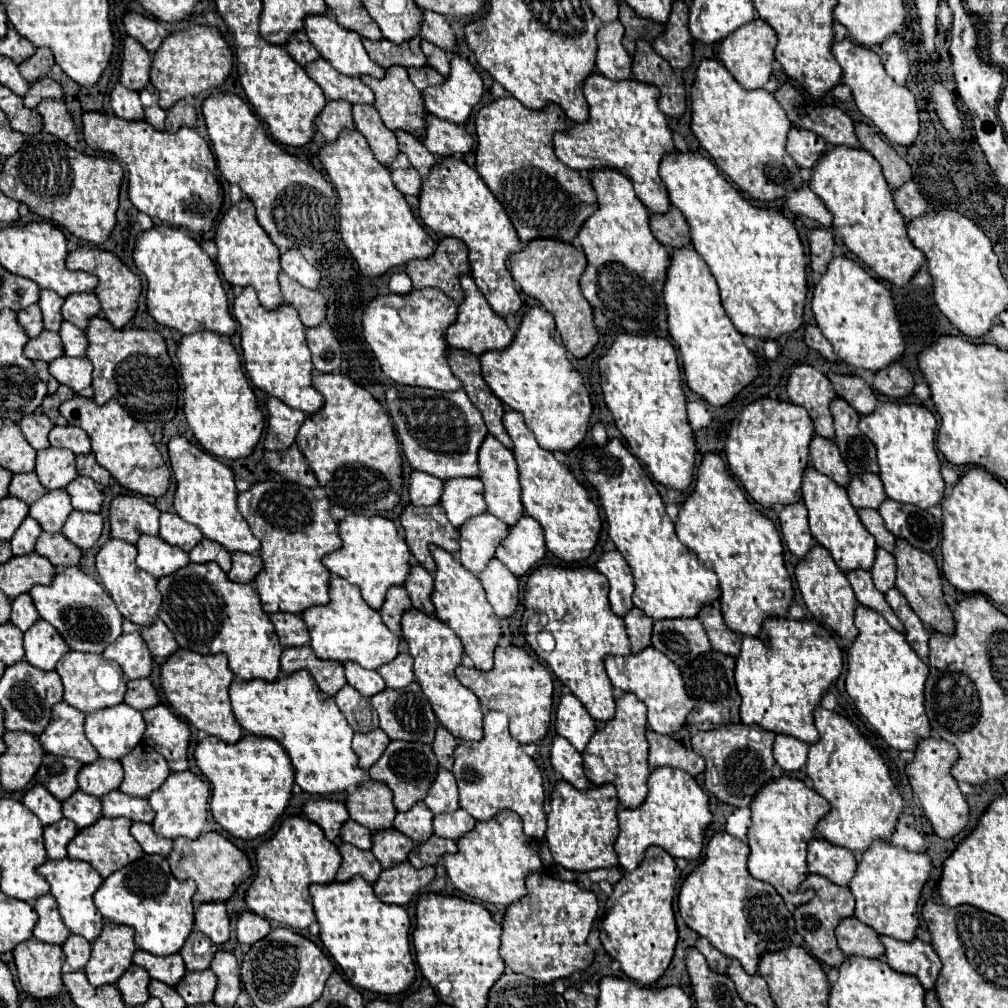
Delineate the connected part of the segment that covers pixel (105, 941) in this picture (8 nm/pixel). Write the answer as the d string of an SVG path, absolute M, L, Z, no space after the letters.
M104 924L102 934L92 942L92 956L84 968L92 986L116 984L124 970L132 964L136 944L132 930L120 924Z

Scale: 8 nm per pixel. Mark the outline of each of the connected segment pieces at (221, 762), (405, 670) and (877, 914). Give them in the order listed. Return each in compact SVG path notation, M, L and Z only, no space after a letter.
M246 734L236 744L228 744L206 736L196 744L194 760L212 784L210 808L214 820L236 838L248 840L266 834L288 806L294 772L288 754L272 738Z
M398 654L392 662L380 666L376 672L384 678L386 688L402 688L402 686L408 686L410 682L414 682L412 656Z
M874 840L872 846L864 850L856 874L848 884L856 898L854 916L874 928L878 934L898 940L912 940L918 928L918 898L930 876L930 868L932 862L926 854L910 852L886 840Z

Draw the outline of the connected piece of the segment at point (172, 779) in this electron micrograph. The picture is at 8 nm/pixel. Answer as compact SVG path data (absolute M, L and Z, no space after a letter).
M184 770L184 772L172 772L166 782L154 790L148 798L152 810L156 812L154 816L154 822L152 822L152 828L156 834L164 836L164 838L178 838L178 836L184 836L184 838L198 838L204 824L206 824L206 818L208 818L208 796L210 796L210 786L208 782L204 782L202 778L198 778L196 774Z

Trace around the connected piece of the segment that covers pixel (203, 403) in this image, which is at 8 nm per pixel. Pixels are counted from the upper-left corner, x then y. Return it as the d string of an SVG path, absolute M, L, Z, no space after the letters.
M212 330L182 336L176 348L184 382L184 416L204 450L218 458L242 458L252 452L262 436L264 416L242 372L234 346Z

